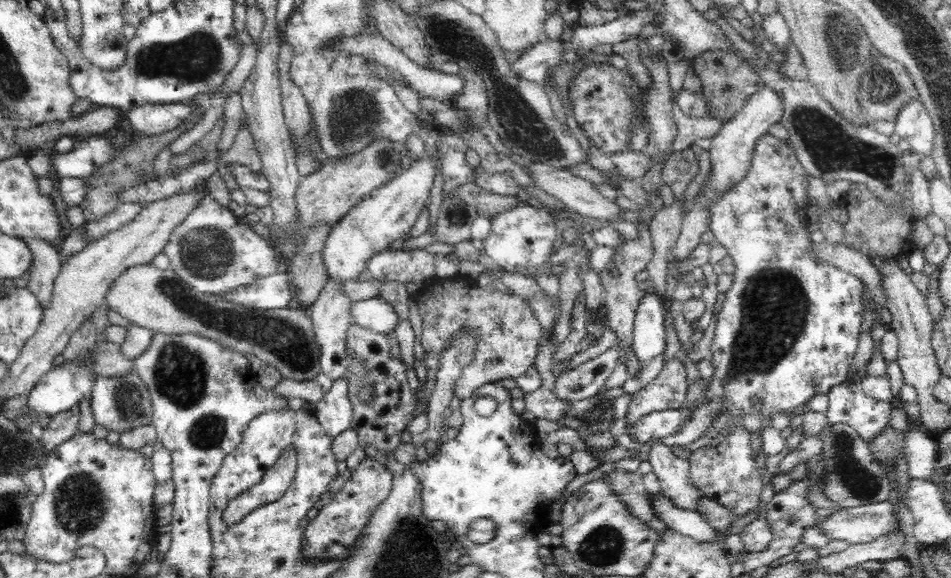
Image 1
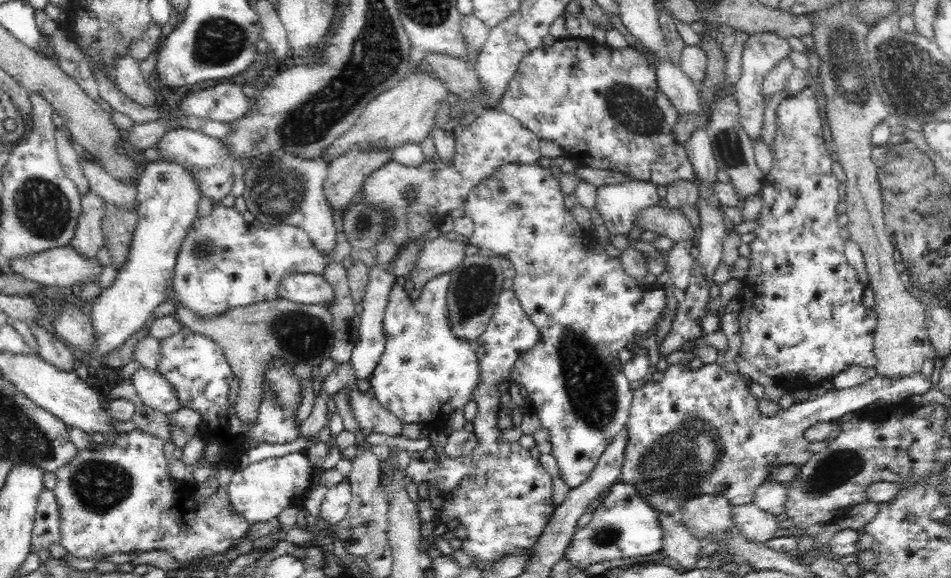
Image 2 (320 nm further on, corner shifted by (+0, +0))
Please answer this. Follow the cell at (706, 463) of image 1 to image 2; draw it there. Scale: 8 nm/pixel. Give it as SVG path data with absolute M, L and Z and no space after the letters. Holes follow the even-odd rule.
M716 361L713 363L703 364L701 368L690 369L690 367L685 367L685 363L675 363L670 364L664 370L664 377L659 382L648 381L644 383L641 387L633 390L633 399L632 404L629 410L629 417L627 420L626 429L628 431L628 440L625 446L624 451L624 464L621 468L620 476L618 476L618 481L625 481L626 484L634 485L634 488L637 489L637 493L655 510L661 510L662 512L673 513L677 509L682 510L684 502L690 500L690 498L696 498L696 496L702 496L704 494L710 494L714 496L724 496L732 506L742 506L744 504L752 504L754 498L754 491L761 486L762 483L765 483L766 476L768 476L768 470L766 466L772 465L783 465L783 464L792 464L798 467L801 467L806 460L810 460L808 456L792 456L794 450L792 444L796 438L803 438L805 430L818 424L820 422L832 422L840 419L847 412L861 412L872 403L875 403L877 400L884 400L886 407L889 404L903 404L903 400L906 396L912 394L924 394L928 392L934 386L930 378L922 376L921 372L916 372L912 376L896 376L896 378L889 378L886 376L874 376L870 380L866 380L864 384L854 386L854 388L848 388L844 390L830 390L822 396L817 396L814 400L810 399L805 401L795 402L791 407L787 409L780 409L775 415L774 418L766 418L759 409L758 409L758 399L750 393L749 383L740 379L737 374L728 372L717 364Z

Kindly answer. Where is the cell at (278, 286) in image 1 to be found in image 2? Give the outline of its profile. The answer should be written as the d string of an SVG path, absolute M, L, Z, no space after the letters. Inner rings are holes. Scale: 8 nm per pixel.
M292 273L280 282L278 298L297 303L326 304L333 301L334 287L323 274Z

